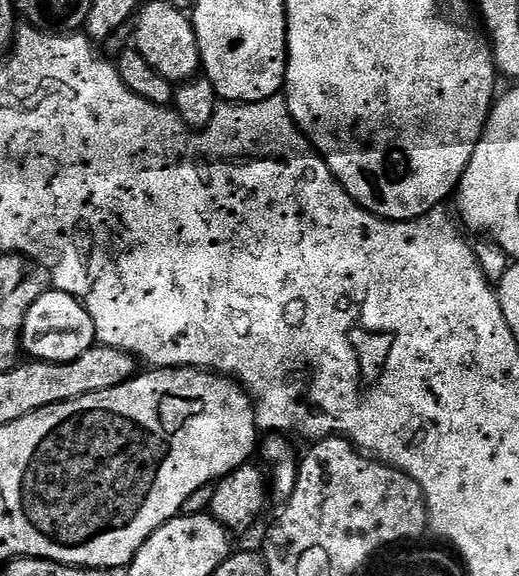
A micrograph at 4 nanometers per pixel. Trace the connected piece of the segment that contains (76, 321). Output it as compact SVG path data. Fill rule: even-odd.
M51 288L49 292L39 292L28 311L22 328L20 349L27 358L47 361L50 365L67 365L80 359L84 351L94 348L96 327L83 302L76 300L72 295L62 293L59 289Z

